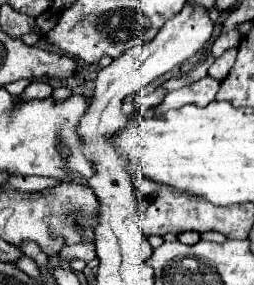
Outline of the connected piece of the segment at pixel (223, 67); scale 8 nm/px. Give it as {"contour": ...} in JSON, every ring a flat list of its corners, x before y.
{"contour":[[231,47,229,51,225,51,221,57,215,59,215,63,209,67,209,75,217,81,223,81,229,73,229,69,233,67,235,63,235,55,237,55,237,47]]}

